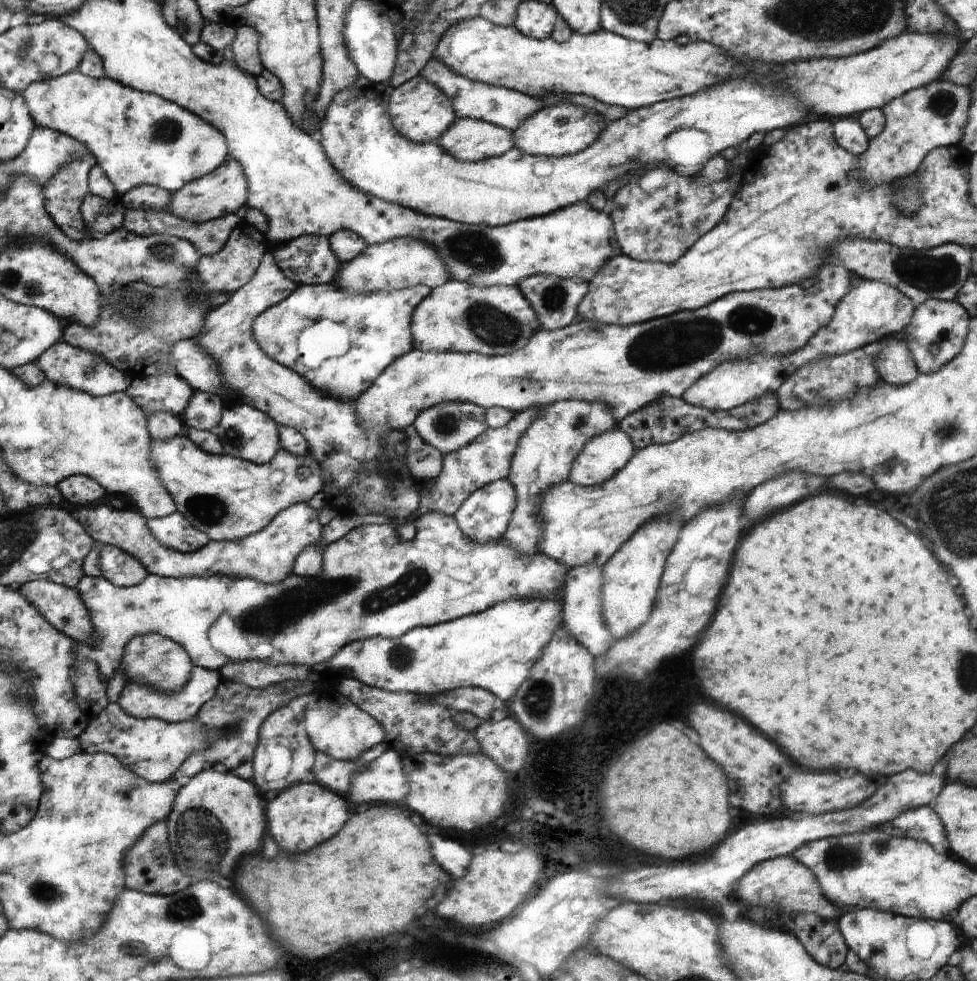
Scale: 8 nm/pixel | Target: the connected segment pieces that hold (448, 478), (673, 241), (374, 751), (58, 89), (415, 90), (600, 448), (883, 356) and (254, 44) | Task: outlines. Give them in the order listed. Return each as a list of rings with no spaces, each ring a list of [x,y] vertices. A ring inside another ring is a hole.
[[[544,408],[524,409],[516,414],[508,425],[497,429],[490,429],[466,445],[464,449],[444,455],[444,468],[435,483],[421,493],[424,495],[423,514],[434,510],[436,512],[453,516],[466,500],[478,489],[489,485],[498,479],[509,478],[512,470],[513,456],[517,452],[518,443],[525,436],[525,432],[539,417],[539,412]]]
[[[673,171],[668,186],[656,188],[651,193],[642,191],[636,182],[629,182],[618,190],[618,195],[612,200],[612,219],[616,227],[617,239],[621,245],[621,252],[639,261],[672,264],[684,256],[694,244],[716,225],[720,224],[736,196],[732,184],[726,178],[710,184],[702,184],[694,178],[683,177]]]
[[[382,742],[373,746],[368,752],[361,754],[357,761],[341,761],[326,753],[316,751],[316,765],[314,766],[314,778],[322,786],[330,787],[330,790],[338,791],[338,794],[347,794],[352,777],[362,766],[376,760],[388,748]]]
[[[76,70],[34,83],[24,95],[38,126],[70,135],[88,147],[89,152],[96,157],[97,165],[105,170],[109,181],[113,182],[118,197],[140,185],[156,185],[173,194],[189,182],[212,174],[229,156],[223,131],[205,119],[176,102],[124,86],[106,75],[100,78],[87,77]]]
[[[420,75],[394,88],[389,101],[389,115],[402,135],[419,143],[436,142],[458,119],[449,95]]]
[[[620,428],[593,437],[573,462],[571,483],[591,487],[609,481],[632,460],[637,448]]]
[[[900,336],[884,338],[883,349],[877,357],[877,372],[881,379],[893,386],[912,383],[920,374],[913,354]]]
[[[246,24],[234,30],[235,37],[230,46],[236,64],[251,75],[258,76],[265,68],[259,55],[259,32]]]

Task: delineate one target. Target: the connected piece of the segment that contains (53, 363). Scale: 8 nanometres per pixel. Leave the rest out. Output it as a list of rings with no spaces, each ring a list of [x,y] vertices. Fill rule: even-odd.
[[[65,340],[58,341],[52,349],[48,349],[36,364],[46,374],[46,378],[60,386],[86,391],[95,397],[125,392],[132,384],[132,380],[124,372],[112,366],[104,356],[84,350],[82,347],[75,347]]]

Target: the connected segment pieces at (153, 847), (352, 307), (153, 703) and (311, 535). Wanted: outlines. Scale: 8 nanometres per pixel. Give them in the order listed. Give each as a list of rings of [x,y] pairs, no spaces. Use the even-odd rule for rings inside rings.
[[[166,820],[157,823],[158,826],[154,825],[154,830],[150,830],[150,834],[146,834],[146,838],[142,838],[142,842],[138,842],[138,846],[134,846],[134,850],[130,849],[130,854],[125,854],[125,888],[151,895],[171,895],[184,888],[188,889],[192,880],[178,868],[176,862],[172,862],[174,856],[172,856],[170,842],[168,842]]]
[[[332,283],[301,285],[292,296],[260,314],[252,322],[252,331],[270,358],[295,370],[326,395],[342,401],[356,401],[393,360],[414,349],[413,314],[431,292],[429,286],[416,285],[402,290],[353,295]]]
[[[197,667],[192,670],[192,677],[188,685],[177,693],[156,691],[140,683],[126,682],[121,691],[117,703],[125,710],[126,714],[139,719],[162,719],[169,723],[179,723],[194,720],[196,713],[202,705],[214,698],[217,694],[217,686],[221,684],[220,670],[211,671],[205,667]]]
[[[102,503],[78,508],[72,515],[96,543],[112,545],[133,555],[146,566],[149,574],[174,578],[248,577],[271,585],[284,581],[293,572],[294,563],[304,549],[316,547],[322,542],[324,526],[318,521],[318,513],[308,503],[290,505],[257,533],[235,541],[209,541],[204,548],[191,553],[164,546],[149,529],[145,515],[138,510],[113,509]]]

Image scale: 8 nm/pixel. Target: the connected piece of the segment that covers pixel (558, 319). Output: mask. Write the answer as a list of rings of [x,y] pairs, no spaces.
[[[532,275],[518,282],[516,288],[532,303],[541,320],[541,328],[553,331],[576,322],[578,305],[589,292],[589,281],[582,277],[563,279],[554,275]]]

